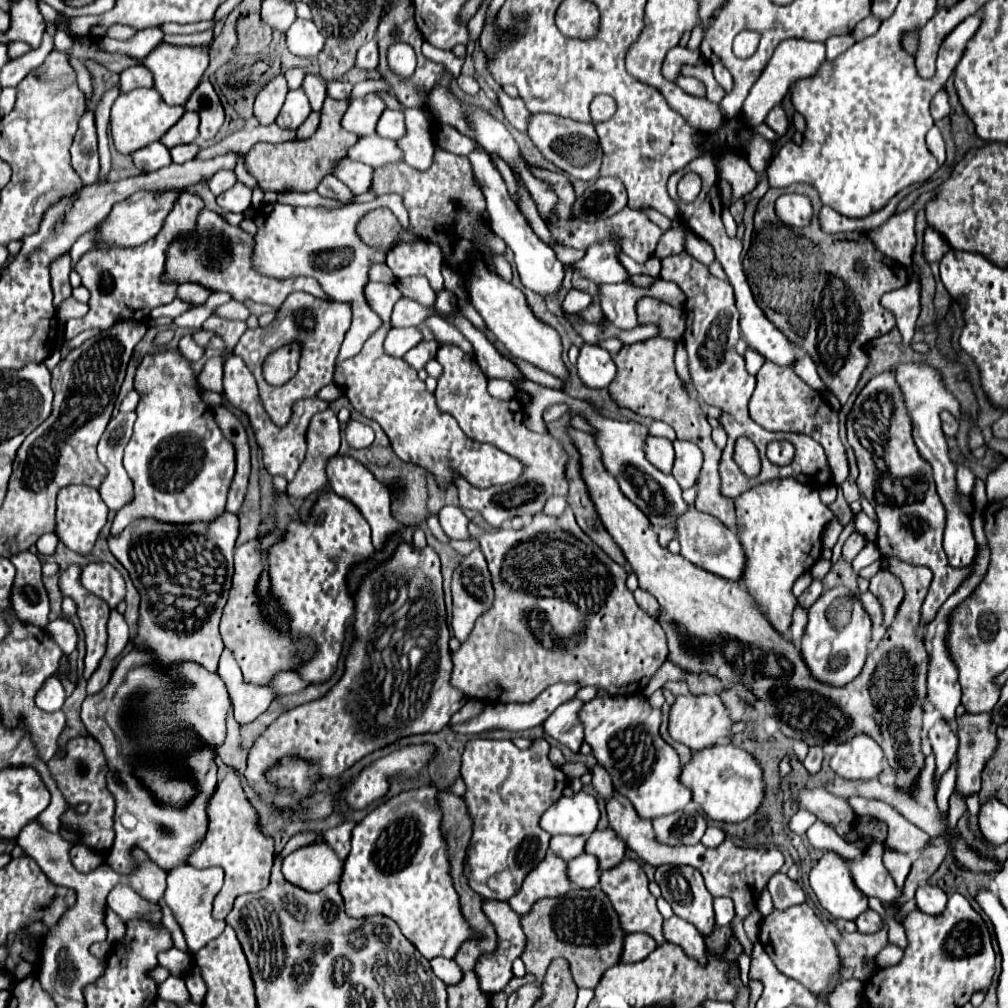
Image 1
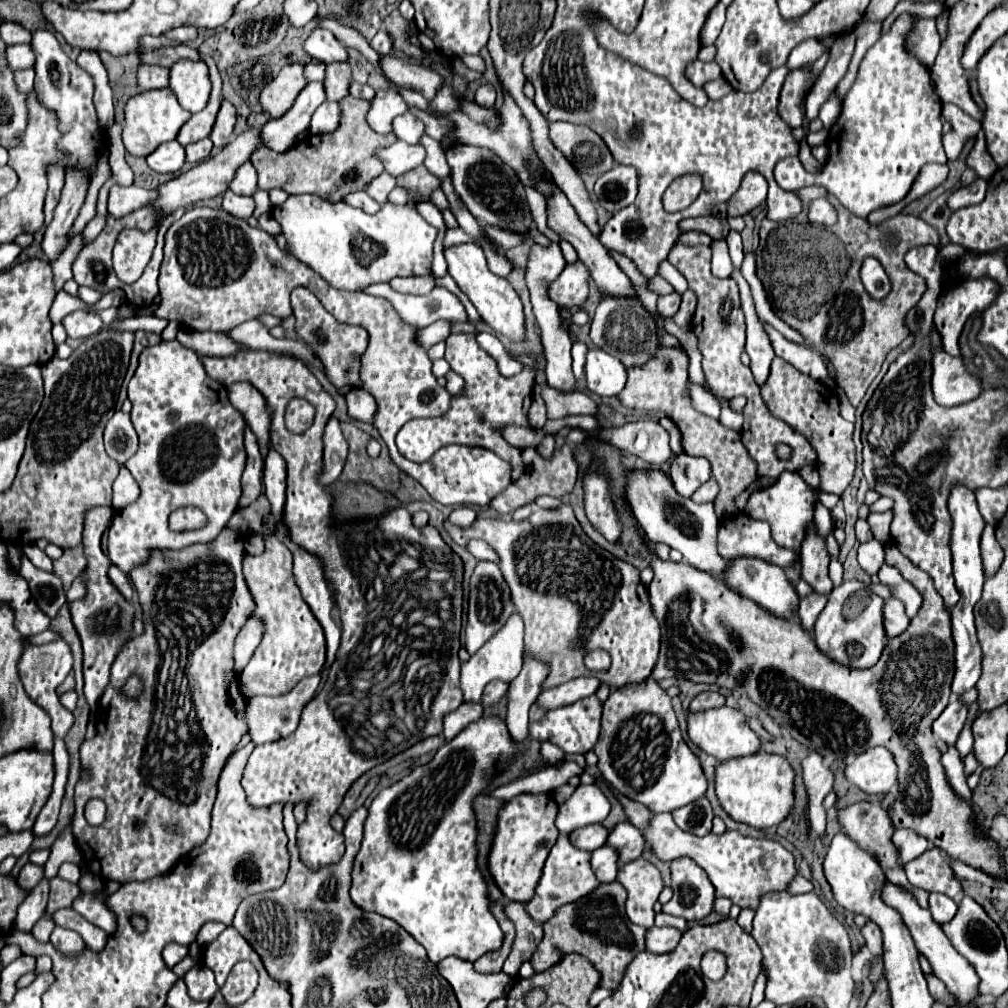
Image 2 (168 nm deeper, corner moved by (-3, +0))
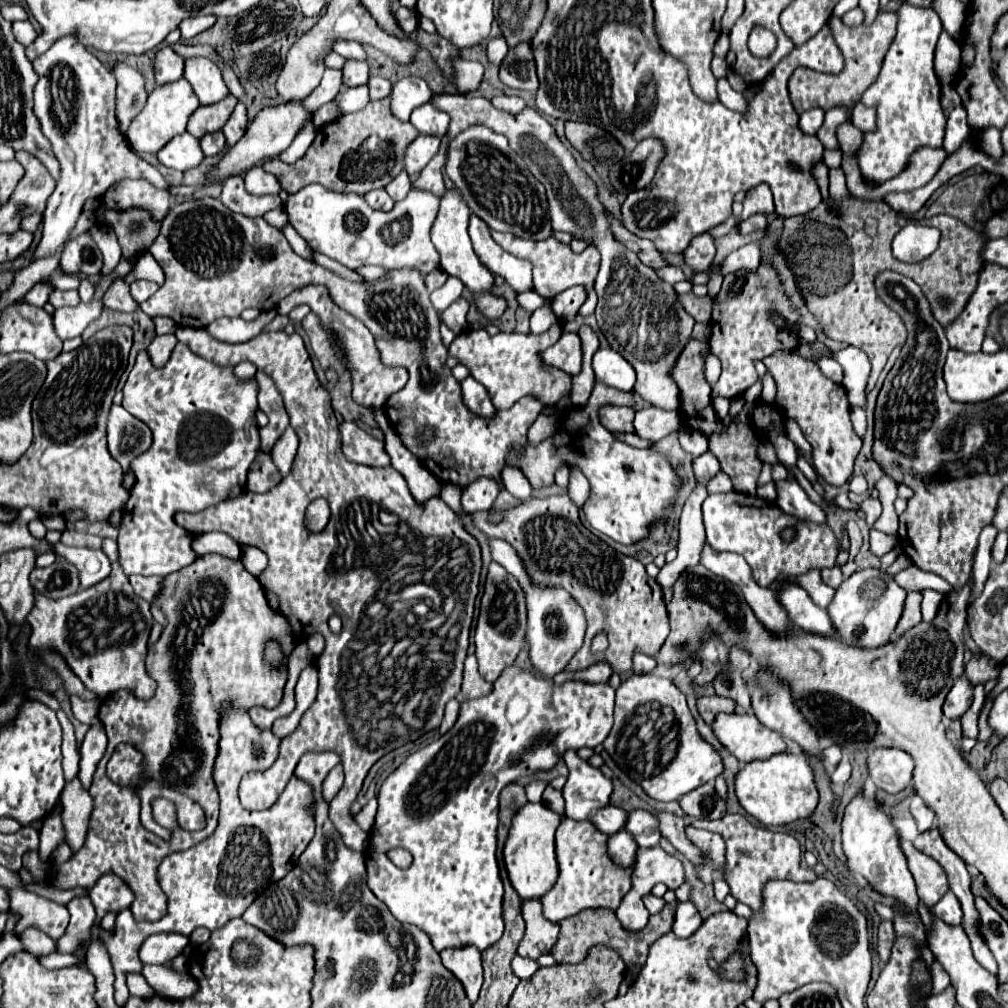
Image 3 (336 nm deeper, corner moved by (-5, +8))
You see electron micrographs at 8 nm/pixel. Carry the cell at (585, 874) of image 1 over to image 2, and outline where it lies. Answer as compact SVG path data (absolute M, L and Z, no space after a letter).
M602 846L592 852L590 866L600 884L614 882L616 872L618 872L618 854L614 854L614 850L610 850L610 846Z

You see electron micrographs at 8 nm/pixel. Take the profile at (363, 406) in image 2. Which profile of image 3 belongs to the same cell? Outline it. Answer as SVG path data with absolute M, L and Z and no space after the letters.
M372 408L372 410L374 410L374 418L378 420L378 426L386 434L386 452L392 458L392 466L400 468L400 472L406 474L406 482L410 486L412 496L418 502L426 502L428 498L438 496L440 494L440 480L428 468L424 468L424 464L394 434L394 428L392 428L386 412L382 408Z

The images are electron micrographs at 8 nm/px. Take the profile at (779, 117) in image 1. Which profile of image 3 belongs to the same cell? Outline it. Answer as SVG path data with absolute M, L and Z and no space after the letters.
M878 12L876 20L870 26L846 26L840 18L832 18L832 34L836 38L836 44L840 44L840 50L844 54L844 70L836 74L820 74L808 68L796 68L794 74L788 80L788 92L790 100L794 104L794 110L802 114L806 108L822 108L830 110L834 106L842 106L846 110L852 110L854 104L860 102L864 90L876 80L882 60L888 52L888 46L896 34L896 24L898 24L898 14L896 12Z

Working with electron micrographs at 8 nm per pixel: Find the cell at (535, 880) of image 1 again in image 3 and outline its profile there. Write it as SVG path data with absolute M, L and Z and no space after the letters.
M564 818L556 830L556 856L560 864L560 878L544 898L540 898L544 906L544 916L558 924L560 920L574 916L586 908L608 908L616 910L622 898L630 890L632 868L622 868L614 864L606 850L608 834L600 832L590 820L576 822L572 818Z

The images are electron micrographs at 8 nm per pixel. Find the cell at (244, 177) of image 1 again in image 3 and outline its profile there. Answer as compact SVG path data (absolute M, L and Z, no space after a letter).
M326 68L320 86L308 98L304 98L302 102L304 102L304 106L308 106L310 112L316 112L322 104L336 98L336 94L340 92L340 86L342 86L342 70Z

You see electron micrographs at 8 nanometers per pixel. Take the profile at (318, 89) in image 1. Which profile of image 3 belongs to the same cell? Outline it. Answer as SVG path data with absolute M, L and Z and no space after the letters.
M348 60L346 66L342 68L342 72L344 72L344 86L362 86L370 78L370 70L368 70L366 62Z

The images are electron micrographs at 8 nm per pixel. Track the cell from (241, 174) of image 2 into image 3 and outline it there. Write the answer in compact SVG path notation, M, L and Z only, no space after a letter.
M254 166L246 172L246 190L250 194L256 196L264 196L264 194L278 194L282 190L278 178L270 172L264 172L260 166Z

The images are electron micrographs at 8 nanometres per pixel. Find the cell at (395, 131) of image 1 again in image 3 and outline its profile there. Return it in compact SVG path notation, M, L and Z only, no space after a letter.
M422 104L418 106L412 116L410 122L422 132L422 134L432 134L432 136L444 136L450 124L450 116L444 114L442 110L438 110L434 104Z

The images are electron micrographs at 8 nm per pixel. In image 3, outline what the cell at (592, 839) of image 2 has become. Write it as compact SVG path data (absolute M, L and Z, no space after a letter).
M608 804L608 806L604 806L602 810L598 810L590 818L592 818L592 822L596 822L598 830L604 830L604 834L616 834L618 830L624 828L628 812L622 810L622 808L618 808L618 806Z

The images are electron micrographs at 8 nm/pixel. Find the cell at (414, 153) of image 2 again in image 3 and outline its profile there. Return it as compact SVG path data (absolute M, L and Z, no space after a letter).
M418 136L416 142L412 142L412 146L408 148L408 154L406 154L406 172L412 176L412 174L418 174L440 150L440 138L436 136Z

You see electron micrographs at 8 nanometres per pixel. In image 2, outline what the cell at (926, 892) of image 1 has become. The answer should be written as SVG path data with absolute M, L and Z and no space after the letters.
M932 892L930 894L930 900L928 900L928 910L932 914L932 918L938 922L938 924L944 924L948 922L950 918L954 918L956 914L956 902L940 892Z

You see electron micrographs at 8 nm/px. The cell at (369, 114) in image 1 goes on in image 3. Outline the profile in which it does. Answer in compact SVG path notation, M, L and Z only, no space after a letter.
M408 76L394 84L392 88L392 114L396 114L400 120L408 120L412 110L418 108L424 102L430 102L434 92L428 88L428 84L422 78Z

